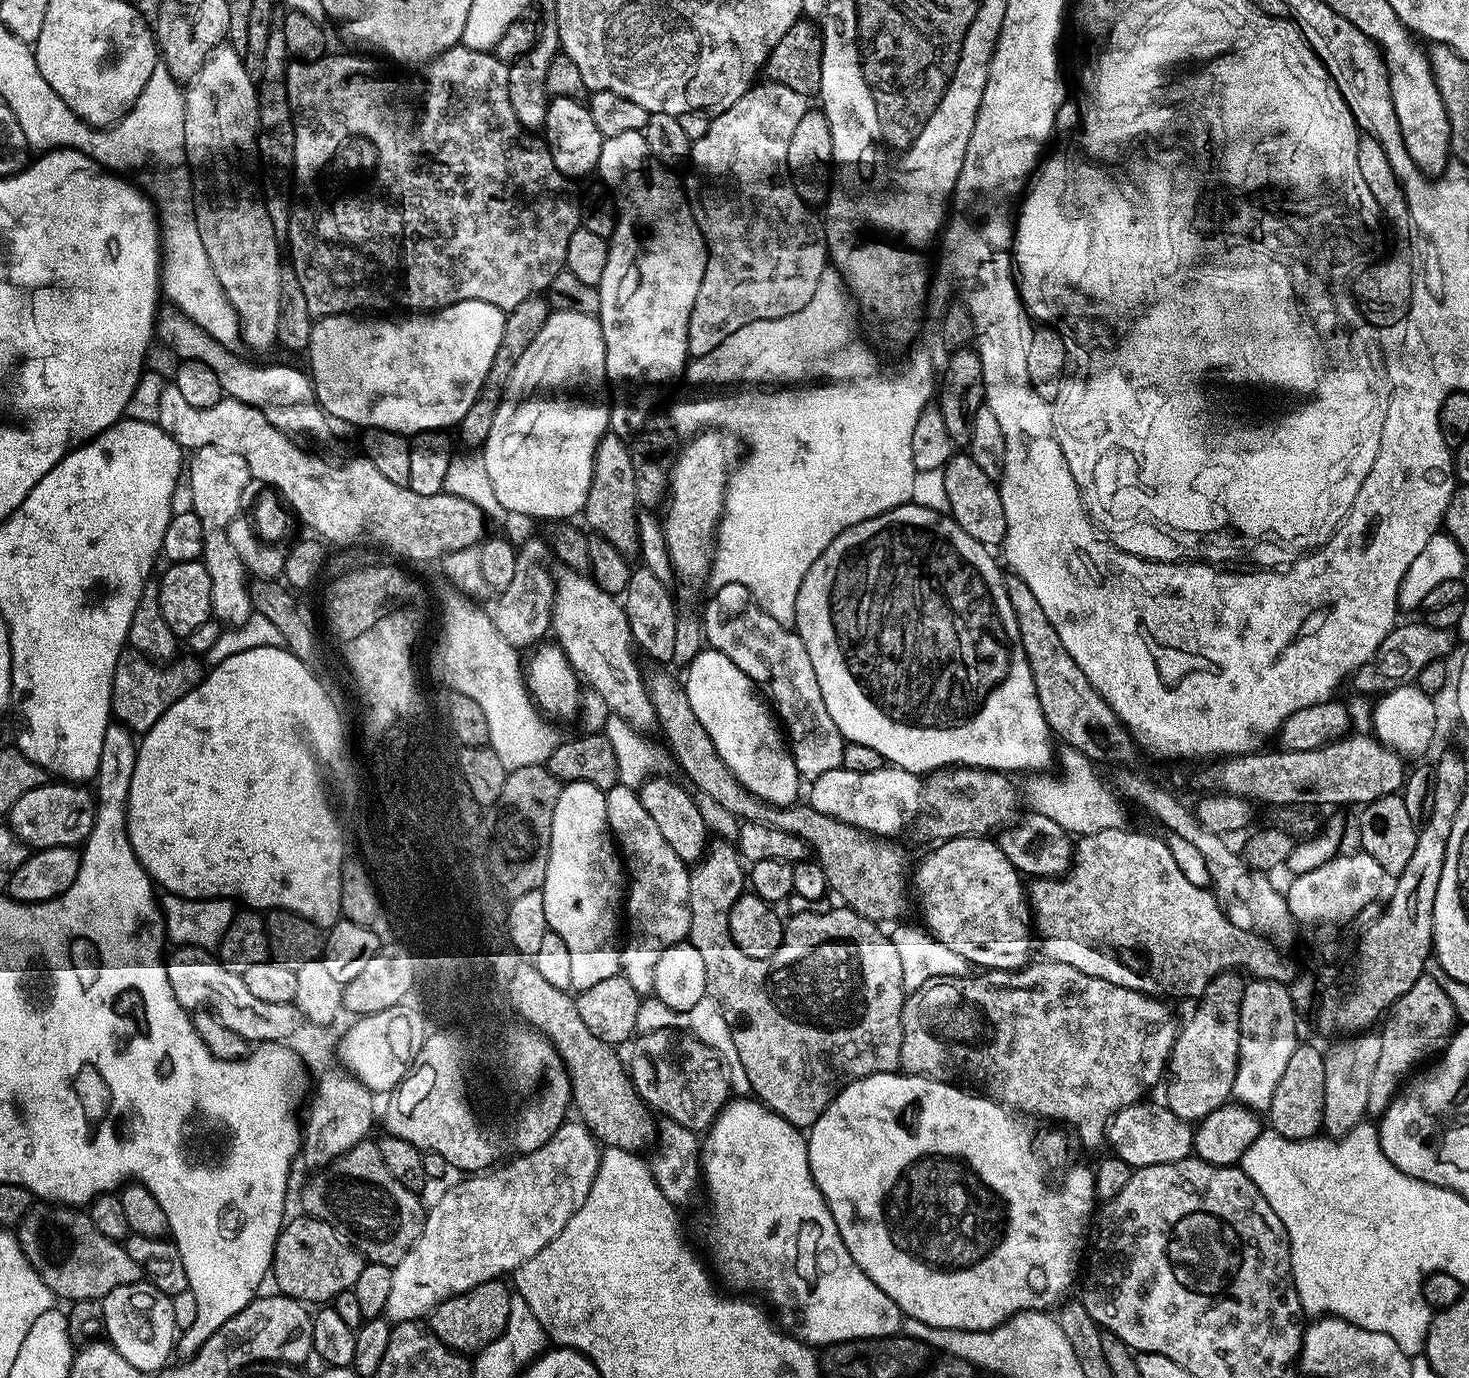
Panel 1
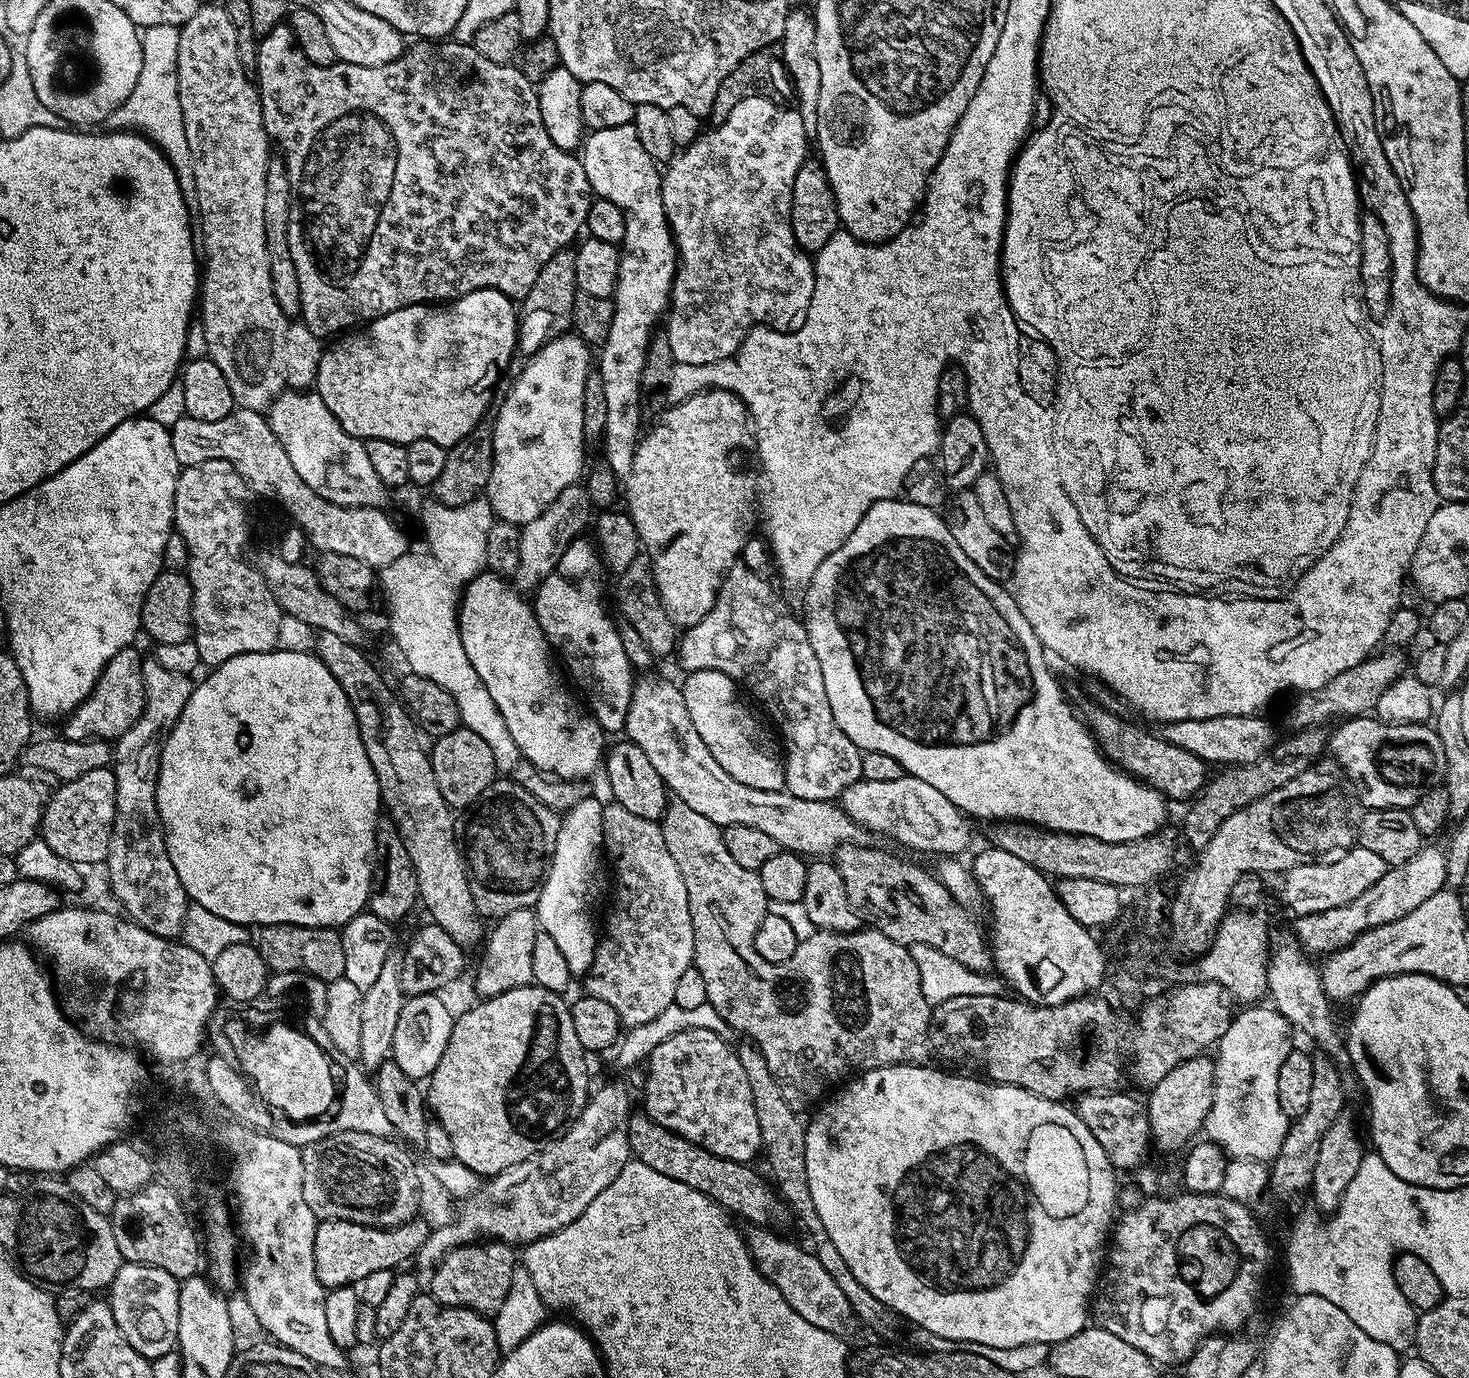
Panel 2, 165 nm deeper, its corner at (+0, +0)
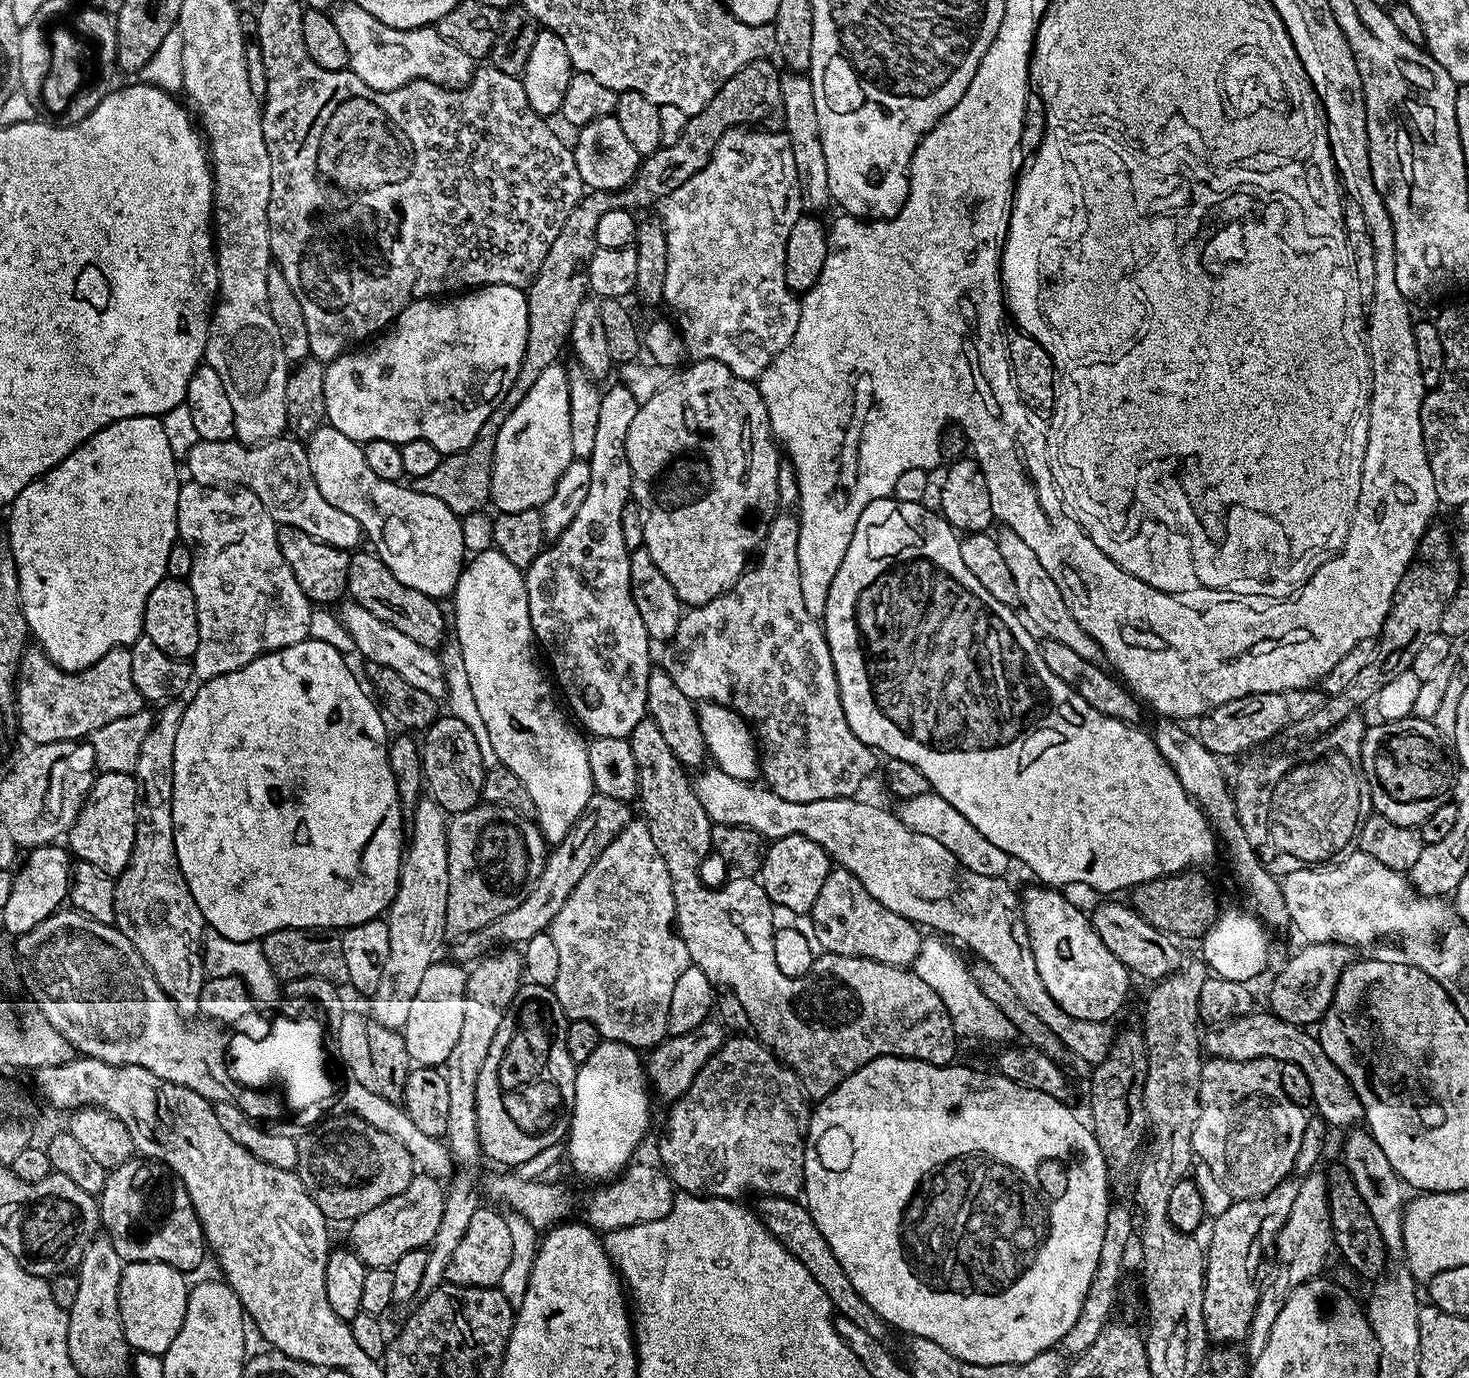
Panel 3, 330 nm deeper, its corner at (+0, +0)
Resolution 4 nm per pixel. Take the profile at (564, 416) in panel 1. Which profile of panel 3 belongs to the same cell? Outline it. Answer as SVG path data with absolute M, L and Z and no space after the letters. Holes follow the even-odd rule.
M557 362L546 366L530 386L526 398L514 406L510 418L498 430L496 453L492 463L492 499L495 511L513 512L543 508L554 494L562 470L574 459L570 450L570 382L568 369Z

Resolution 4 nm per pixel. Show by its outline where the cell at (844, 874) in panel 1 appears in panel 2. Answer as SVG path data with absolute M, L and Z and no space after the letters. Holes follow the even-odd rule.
M849 842L841 844L834 853L834 863L838 874L842 874L842 886L846 886L846 898L850 906L856 912L857 917L865 925L877 928L886 938L894 938L899 944L921 944L922 946L934 946L934 950L942 950L946 958L954 958L954 962L962 962L975 972L993 971L992 952L986 932L976 925L976 920L971 911L963 908L946 890L944 883L931 871L928 872L920 864L911 864L884 848L867 848L864 842Z

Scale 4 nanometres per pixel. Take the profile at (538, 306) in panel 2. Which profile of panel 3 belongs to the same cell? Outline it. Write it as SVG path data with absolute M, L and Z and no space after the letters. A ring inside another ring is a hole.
M765 58L742 66L742 70L738 70L723 84L718 90L718 94L714 94L714 98L710 98L710 102L701 112L688 117L686 130L682 134L682 138L678 138L678 142L674 142L674 146L669 148L661 147L654 154L641 159L640 168L636 171L636 176L630 181L627 188L619 192L585 191L584 197L578 202L578 206L574 206L574 210L570 210L570 214L566 217L566 222L562 222L562 230L558 230L558 238L554 238L554 242L550 242L550 250L546 250L546 258L542 258L542 266L538 270L536 279L526 289L528 297L528 345L524 351L522 366L518 370L518 378L514 382L514 386L510 386L510 390L506 390L506 394L500 400L494 414L490 414L490 418L486 418L486 422L482 422L482 430L478 430L474 442L470 442L470 446L466 446L466 450L447 453L441 459L438 470L434 470L434 474L411 481L410 487L415 492L430 494L434 498L438 498L438 502L446 502L446 506L450 506L450 510L454 510L454 514L461 518L469 516L471 512L481 511L485 507L483 504L487 505L491 501L492 463L496 453L498 430L502 430L502 426L506 422L506 418L510 418L514 406L518 406L518 402L522 402L522 398L526 398L526 393L529 392L530 386L534 386L534 381L540 377L542 370L546 370L546 366L557 363L561 359L560 351L563 348L565 351L570 326L574 322L574 314L578 311L578 306L582 306L582 302L590 292L588 263L597 248L596 227L598 221L602 218L602 214L607 214L608 211L618 210L619 208L637 210L636 208L648 208L651 204L659 205L670 194L674 194L674 190L678 190L678 186L682 186L682 182L686 182L686 178L694 178L694 174L698 174L698 170L702 170L706 166L706 162L710 162L712 152L718 146L722 134L726 134L729 128L759 126L764 130L783 129L784 103L782 102L782 86L780 85L781 69L779 67L775 68L771 64L772 62L771 59Z

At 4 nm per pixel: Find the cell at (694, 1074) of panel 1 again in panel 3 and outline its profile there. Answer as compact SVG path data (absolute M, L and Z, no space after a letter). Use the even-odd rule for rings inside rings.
M736 1034L725 1039L724 1046L698 1070L690 1090L671 1101L669 1108L672 1109L668 1112L668 1129L660 1140L658 1164L681 1193L720 1196L733 1202L747 1192L793 1198L801 1195L810 1101L794 1070L755 1035Z

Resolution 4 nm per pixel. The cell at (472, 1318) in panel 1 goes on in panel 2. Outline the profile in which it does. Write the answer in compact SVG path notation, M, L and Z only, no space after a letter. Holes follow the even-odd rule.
M489 1239L455 1248L431 1269L432 1281L426 1284L427 1291L440 1304L469 1308L491 1317L502 1306L506 1290L510 1290L510 1278L518 1270L518 1256L512 1252L515 1252L513 1245Z

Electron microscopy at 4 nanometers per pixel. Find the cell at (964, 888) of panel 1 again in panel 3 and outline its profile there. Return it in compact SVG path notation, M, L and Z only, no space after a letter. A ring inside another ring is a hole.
M1035 887L1022 892L1022 911L1042 986L1050 990L1050 998L1054 998L1066 1014L1079 1020L1111 1021L1111 1016L1128 1000L1130 973L1127 966L1106 950L1087 911L1075 908L1060 893L1063 891L1055 887Z

